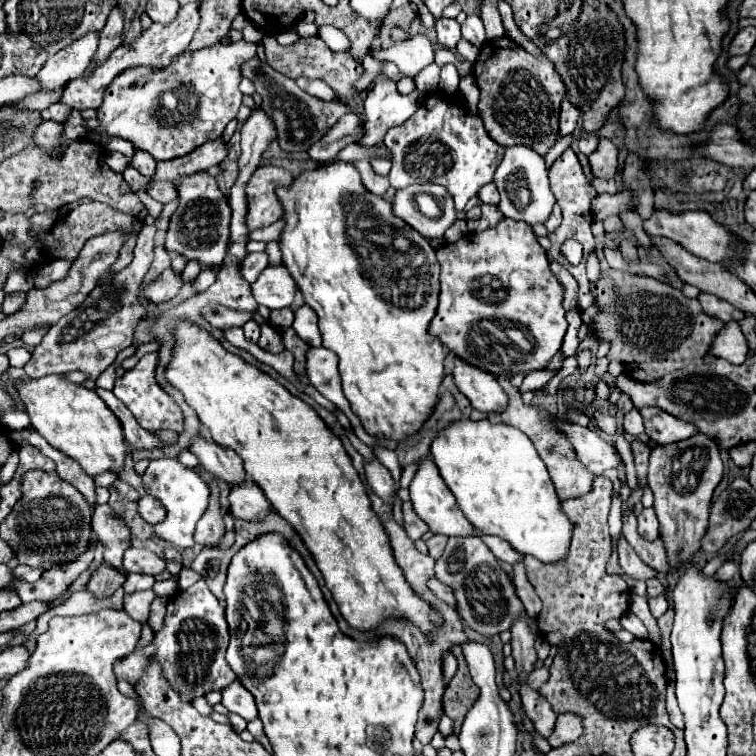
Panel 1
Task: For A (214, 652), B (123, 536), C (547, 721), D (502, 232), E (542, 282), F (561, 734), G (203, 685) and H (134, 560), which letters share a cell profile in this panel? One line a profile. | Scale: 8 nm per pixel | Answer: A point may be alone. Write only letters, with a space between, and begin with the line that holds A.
A G
B
C
D E
F
H

